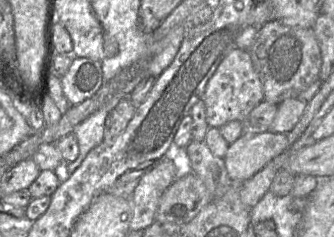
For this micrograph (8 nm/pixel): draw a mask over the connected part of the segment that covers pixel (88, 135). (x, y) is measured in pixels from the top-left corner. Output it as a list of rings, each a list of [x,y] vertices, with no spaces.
[[[117,92],[102,108],[90,115],[74,128],[73,134],[78,142],[79,154],[76,160],[72,162],[64,162],[64,166],[69,175],[71,175],[81,165],[87,154],[93,148],[103,142],[106,117],[117,106],[119,101],[123,97],[127,96],[129,95]]]

